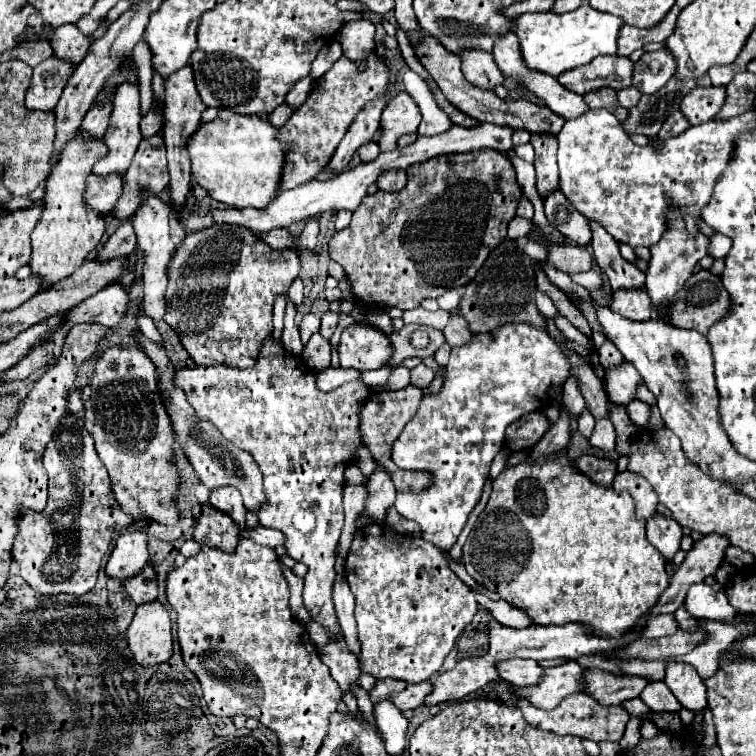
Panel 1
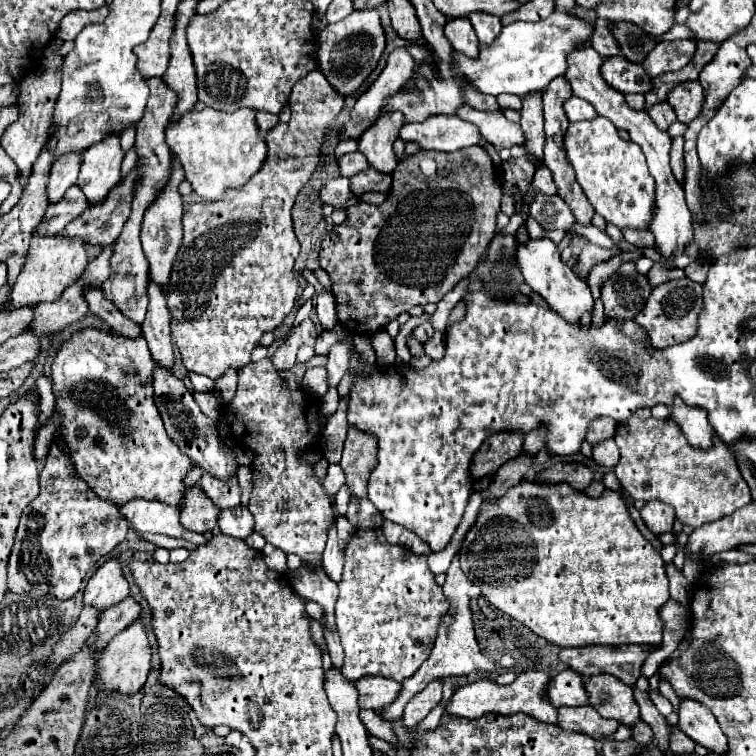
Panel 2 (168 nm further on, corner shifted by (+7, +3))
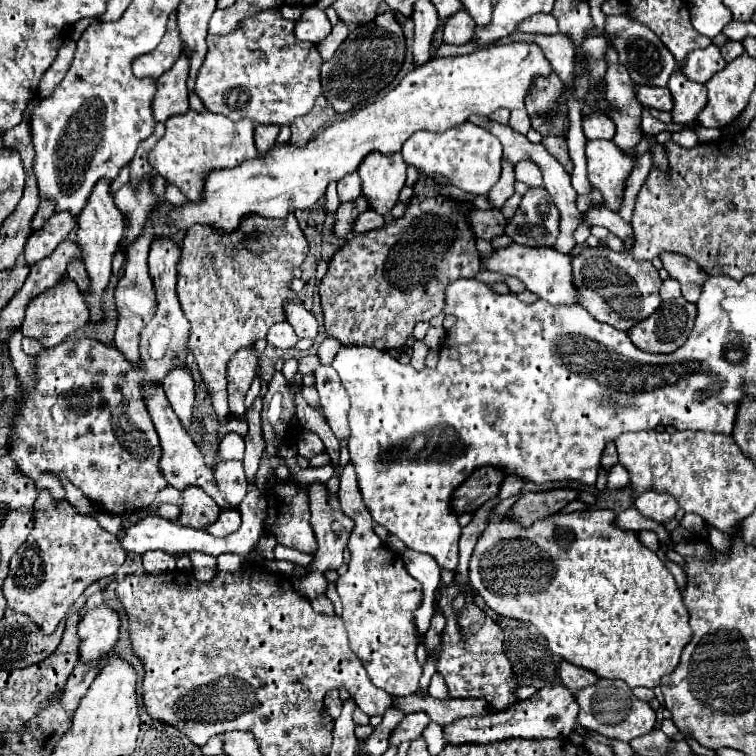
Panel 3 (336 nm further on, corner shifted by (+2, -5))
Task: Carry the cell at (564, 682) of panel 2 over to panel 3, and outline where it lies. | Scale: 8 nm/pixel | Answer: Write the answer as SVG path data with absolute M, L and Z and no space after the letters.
M547 685L539 689L533 697L525 701L517 701L509 709L487 715L487 717L465 717L461 721L455 721L453 725L443 727L445 729L445 743L495 743L509 737L567 737L577 723L579 703L575 699L575 693L567 689L565 685Z

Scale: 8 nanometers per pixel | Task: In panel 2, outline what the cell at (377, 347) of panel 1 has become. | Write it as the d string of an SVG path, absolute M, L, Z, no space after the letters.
M346 343L332 345L332 349L328 353L326 371L328 371L328 385L336 387L348 371L348 345Z

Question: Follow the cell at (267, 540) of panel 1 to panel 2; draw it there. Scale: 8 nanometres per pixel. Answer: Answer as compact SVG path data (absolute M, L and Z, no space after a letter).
M238 505L236 509L222 509L218 529L224 535L246 539L254 531L252 529L252 513L244 505Z

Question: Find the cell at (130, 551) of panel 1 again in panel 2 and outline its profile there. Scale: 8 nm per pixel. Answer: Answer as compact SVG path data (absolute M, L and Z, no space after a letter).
M112 559L90 577L84 589L82 603L94 607L98 613L104 613L104 609L118 605L126 597L128 597L128 581L122 577L120 559Z

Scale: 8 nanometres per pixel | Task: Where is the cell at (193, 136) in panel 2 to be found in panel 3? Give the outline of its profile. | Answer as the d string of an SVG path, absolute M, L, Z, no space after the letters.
M189 109L183 115L173 115L167 119L165 135L153 147L149 155L149 163L171 185L181 189L187 199L201 201L205 193L205 173L213 169L231 169L259 155L255 147L253 131L255 125L249 119L231 121L227 117L209 111L195 113Z

